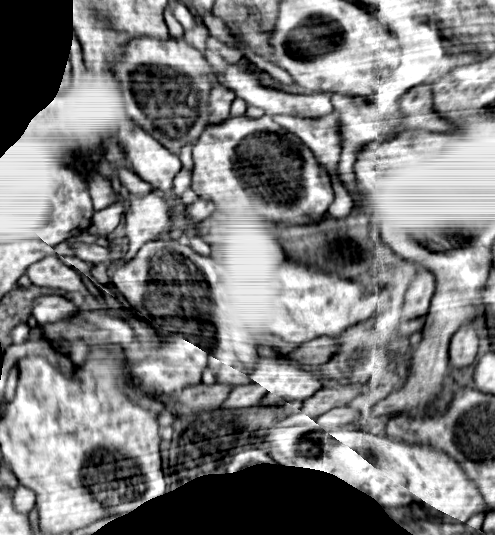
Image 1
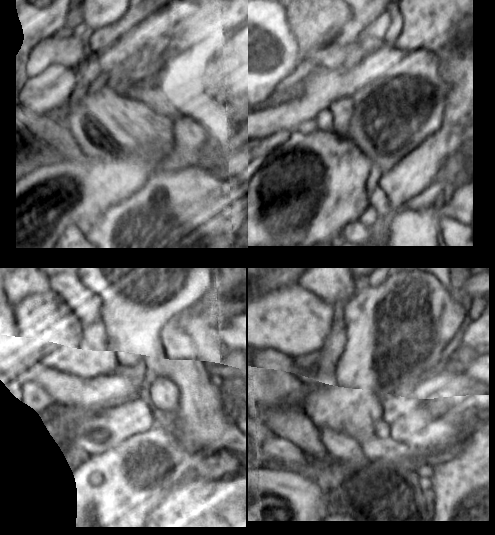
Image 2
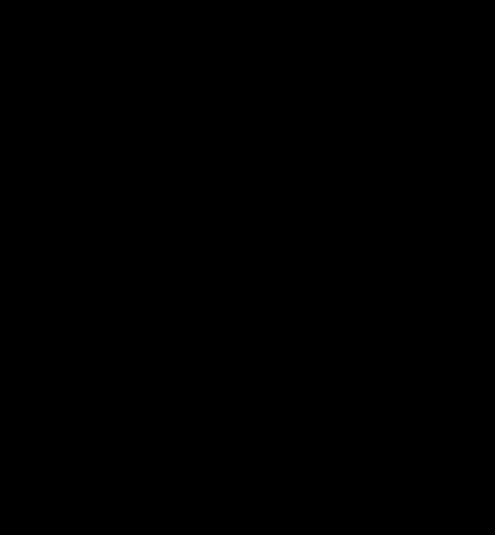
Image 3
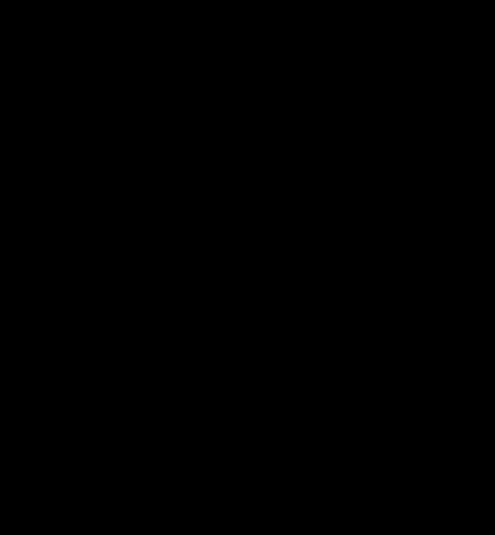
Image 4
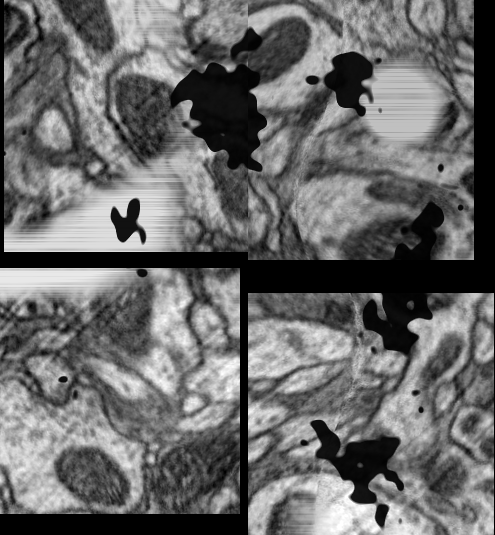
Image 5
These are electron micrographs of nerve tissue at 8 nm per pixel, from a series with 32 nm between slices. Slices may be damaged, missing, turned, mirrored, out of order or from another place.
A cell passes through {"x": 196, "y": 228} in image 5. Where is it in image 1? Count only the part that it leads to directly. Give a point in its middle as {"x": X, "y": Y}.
{"x": 200, "y": 209}

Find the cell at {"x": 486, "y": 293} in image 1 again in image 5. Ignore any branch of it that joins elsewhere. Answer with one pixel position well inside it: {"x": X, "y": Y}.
{"x": 486, "y": 344}

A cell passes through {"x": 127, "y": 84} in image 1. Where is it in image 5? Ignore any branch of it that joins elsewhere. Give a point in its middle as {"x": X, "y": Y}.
{"x": 150, "y": 103}

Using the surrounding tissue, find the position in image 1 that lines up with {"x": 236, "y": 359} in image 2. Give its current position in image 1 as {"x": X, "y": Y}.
{"x": 361, "y": 333}

